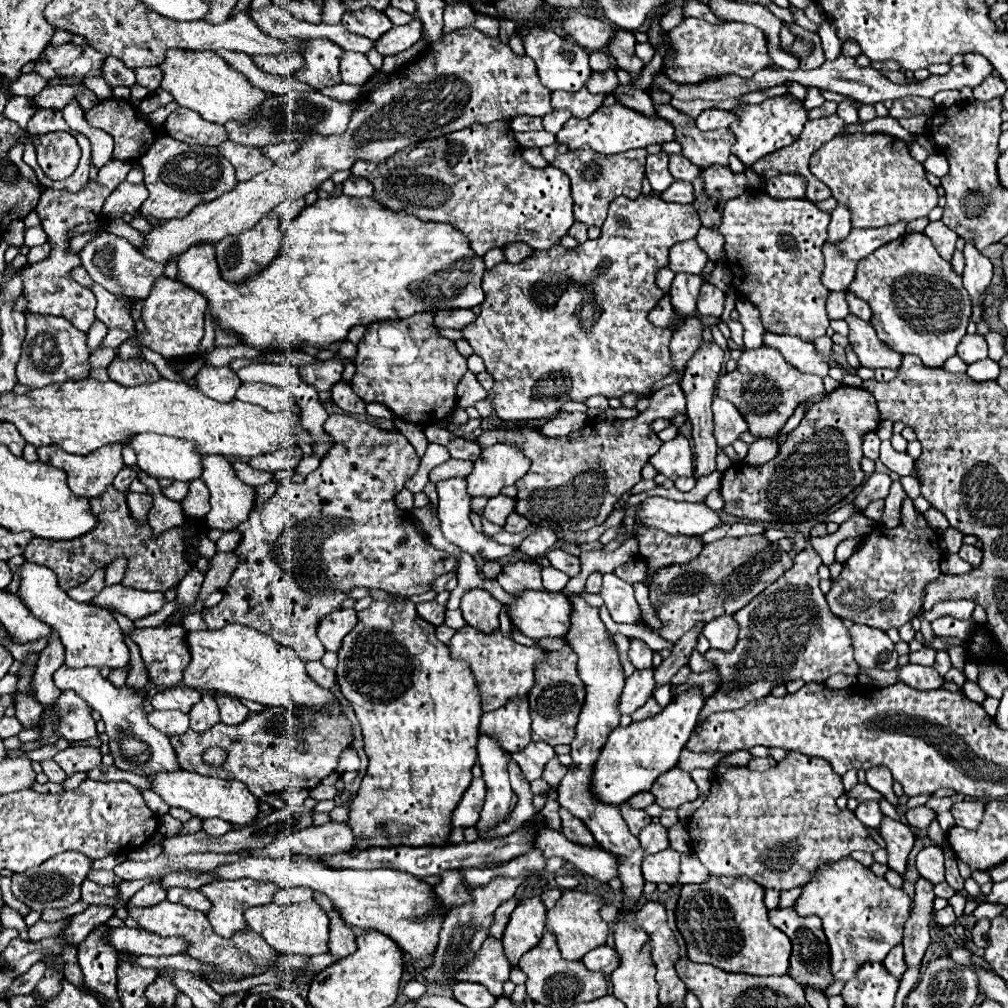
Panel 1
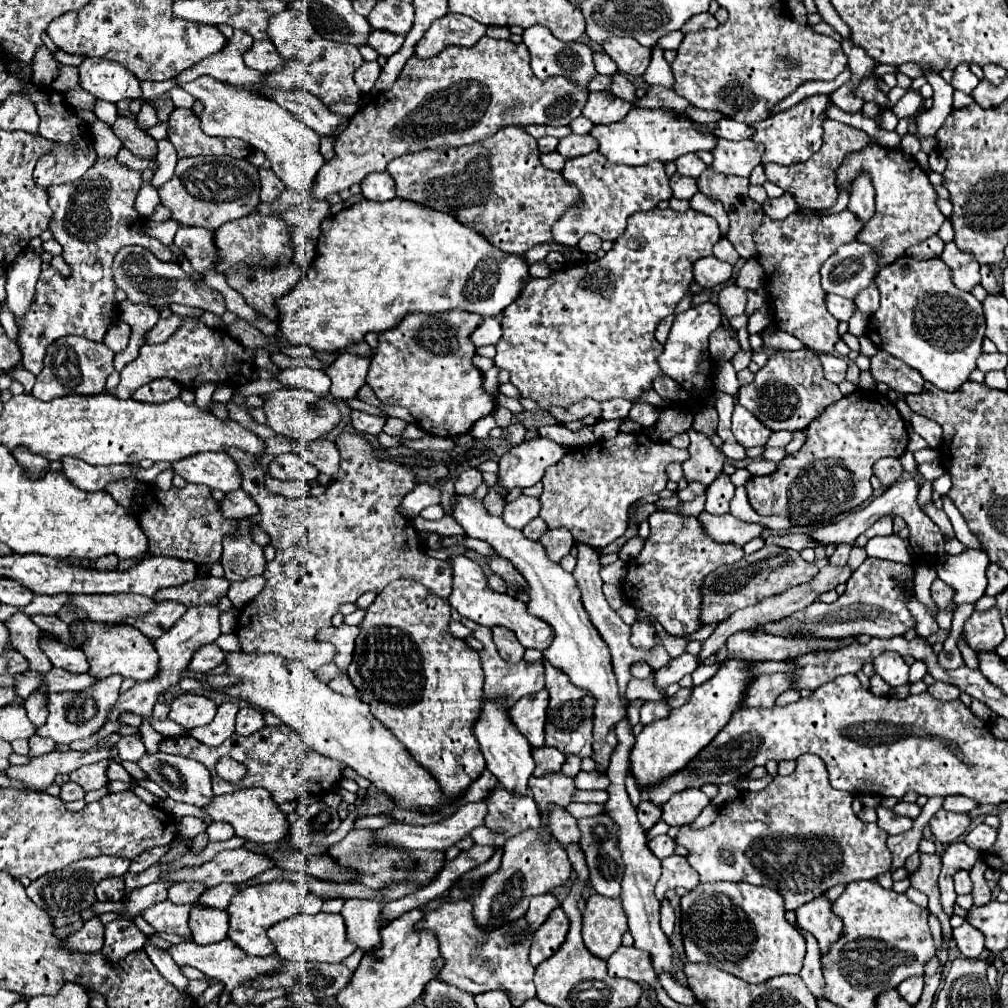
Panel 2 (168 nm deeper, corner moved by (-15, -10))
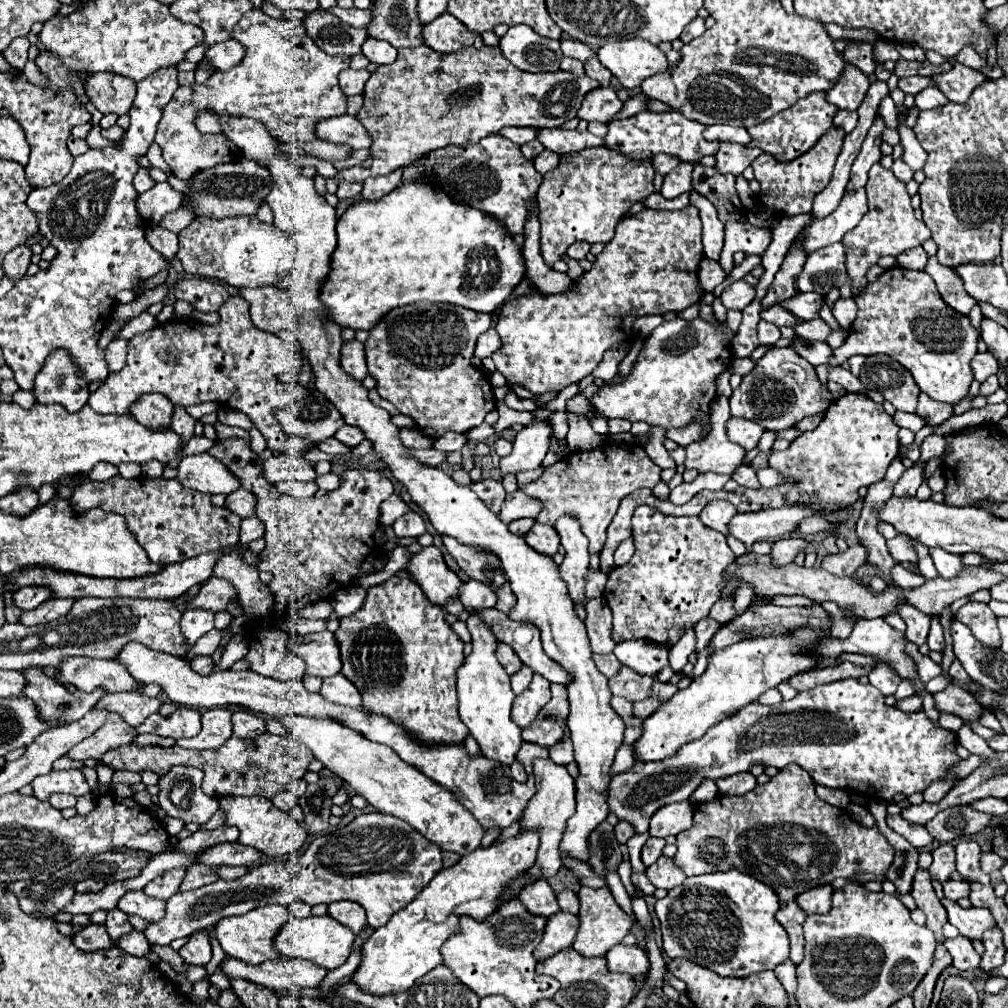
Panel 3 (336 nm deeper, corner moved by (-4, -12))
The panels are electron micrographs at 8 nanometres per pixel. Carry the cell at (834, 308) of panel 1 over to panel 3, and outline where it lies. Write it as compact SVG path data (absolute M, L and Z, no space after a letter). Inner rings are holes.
M799 293L799 295L783 301L781 305L789 307L789 311L793 311L797 317L809 321L809 319L819 317L819 311L823 307L823 297L817 293Z

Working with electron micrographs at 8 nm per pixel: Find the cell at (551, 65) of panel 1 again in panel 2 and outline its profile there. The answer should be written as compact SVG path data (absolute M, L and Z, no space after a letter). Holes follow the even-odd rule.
M544 25L528 27L522 33L522 43L530 51L530 67L538 79L548 79L552 75L562 75L566 79L572 79L580 85L588 85L592 77L596 77L596 67L592 61L592 49L584 43L564 43L556 39Z

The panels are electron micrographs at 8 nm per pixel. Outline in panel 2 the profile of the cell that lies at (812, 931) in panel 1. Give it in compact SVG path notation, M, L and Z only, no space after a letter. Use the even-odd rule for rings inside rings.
M820 895L796 909L796 915L798 927L810 931L818 939L822 955L828 953L830 945L840 937L842 931L842 921L832 913L832 901Z

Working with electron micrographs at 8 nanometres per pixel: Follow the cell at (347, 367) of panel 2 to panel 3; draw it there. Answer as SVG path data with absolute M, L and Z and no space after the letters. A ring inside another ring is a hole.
M349 341L341 347L341 369L357 379L363 381L367 377L367 365L365 365L365 349L359 341Z

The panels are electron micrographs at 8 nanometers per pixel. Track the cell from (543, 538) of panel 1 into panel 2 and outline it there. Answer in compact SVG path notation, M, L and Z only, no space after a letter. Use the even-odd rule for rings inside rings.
M546 529L544 537L540 537L540 543L546 547L546 553L552 561L560 561L562 557L566 557L574 545L572 533L568 533L568 529Z

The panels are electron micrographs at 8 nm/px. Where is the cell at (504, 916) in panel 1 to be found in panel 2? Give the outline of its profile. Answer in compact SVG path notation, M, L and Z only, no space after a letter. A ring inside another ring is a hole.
M544 893L544 895L540 895L540 897L532 897L530 907L528 907L528 911L526 911L526 919L528 919L528 923L530 923L530 929L536 931L536 929L548 919L548 915L550 915L556 907L560 907L560 901L558 901L552 893Z

